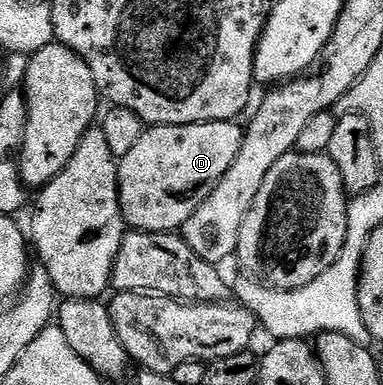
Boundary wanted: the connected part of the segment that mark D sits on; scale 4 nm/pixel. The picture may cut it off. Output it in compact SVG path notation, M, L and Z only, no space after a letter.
M214 121L213 123L195 123L194 125L174 125L173 127L154 127L149 126L145 130L142 141L138 141L138 145L134 145L134 149L130 149L130 153L126 153L126 157L122 157L118 161L116 172L118 173L118 193L120 194L120 208L124 214L125 224L133 231L167 231L176 233L183 228L186 221L190 221L190 217L194 217L194 213L202 205L202 201L206 201L206 197L210 197L210 193L219 185L226 173L232 165L235 158L238 157L238 151L242 149L244 141L245 128L239 127L239 122Z

